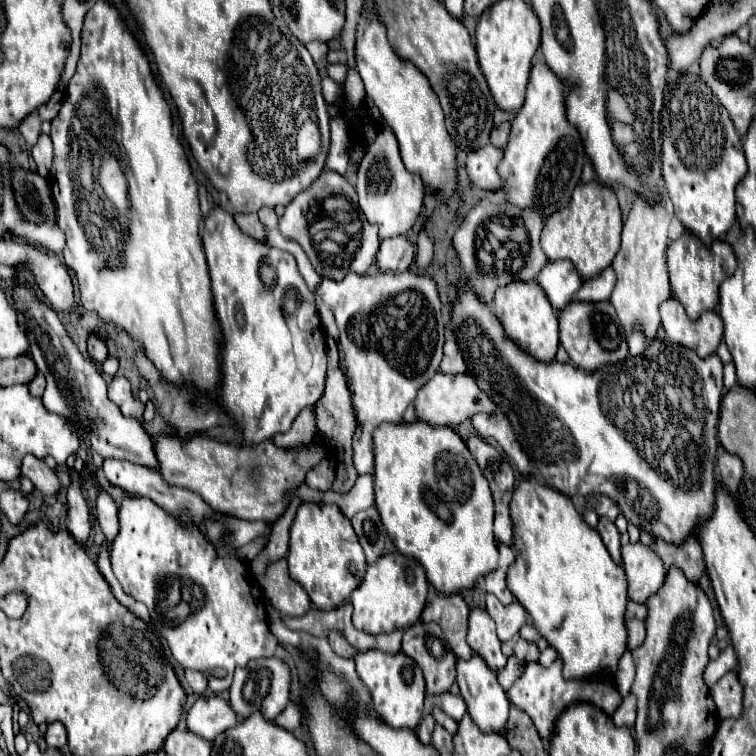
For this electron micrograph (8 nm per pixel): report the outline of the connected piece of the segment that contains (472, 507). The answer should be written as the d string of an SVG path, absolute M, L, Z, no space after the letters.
M414 421L378 427L374 447L376 509L380 511L388 537L400 553L416 559L424 567L426 579L436 587L436 591L450 595L472 589L480 577L494 571L498 563L498 549L492 535L492 495L488 481L480 473L462 437L452 427L432 427L424 421Z

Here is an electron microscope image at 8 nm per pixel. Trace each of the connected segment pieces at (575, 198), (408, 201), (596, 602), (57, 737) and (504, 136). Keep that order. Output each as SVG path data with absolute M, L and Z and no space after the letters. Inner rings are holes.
M596 181L578 183L568 207L562 207L560 211L556 211L556 215L544 221L540 245L548 261L568 259L576 267L580 279L588 281L596 277L602 269L612 265L612 259L620 249L620 231L622 215L614 191Z
M386 125L378 131L376 139L368 143L364 149L364 157L356 171L356 193L364 217L370 223L378 225L380 239L386 239L388 235L408 233L416 223L416 219L420 217L426 189L416 175L406 171L398 153L398 141L390 131L390 127Z
M526 479L514 491L510 503L514 519L514 553L516 563L508 571L508 587L512 595L532 617L538 633L556 649L562 661L564 679L592 679L602 673L614 675L618 661L626 651L626 587L628 579L624 569L612 561L600 535L590 529L584 517L576 511L570 497L550 489L536 479Z
M50 723L48 729L46 729L46 735L44 735L48 747L54 747L54 749L60 749L66 745L66 729L60 725L60 723Z
M498 123L490 131L490 143L496 147L504 147L504 143L508 141L508 127L510 127L510 123Z

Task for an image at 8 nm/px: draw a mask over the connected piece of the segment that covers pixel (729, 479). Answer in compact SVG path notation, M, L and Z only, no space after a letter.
M724 451L720 457L718 457L718 473L722 477L722 485L730 491L736 493L736 485L740 483L742 479L742 463L738 459L738 455L734 453L728 453Z

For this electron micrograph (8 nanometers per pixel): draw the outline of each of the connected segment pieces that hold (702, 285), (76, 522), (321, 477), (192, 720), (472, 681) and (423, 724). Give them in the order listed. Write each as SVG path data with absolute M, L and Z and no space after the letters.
M690 231L682 233L676 241L668 245L668 273L674 297L682 303L690 319L698 319L700 313L716 309L718 305L718 285L736 269L736 257L726 241L714 241L706 247Z
M72 485L66 489L66 497L68 497L68 517L66 517L66 527L72 533L74 541L78 545L86 545L88 537L90 537L90 509L88 503L80 491L78 485Z
M324 459L318 467L312 467L306 473L306 485L324 493L324 491L332 489L332 477L334 477L334 469L330 469L328 461Z
M200 695L188 711L188 729L208 741L238 723L236 713L220 695Z
M472 655L472 659L468 661L458 661L456 663L456 671L458 671L458 687L460 687L460 695L466 701L468 713L472 717L472 721L482 729L482 731L496 731L502 733L506 729L506 721L508 721L508 709L510 709L510 701L504 693L504 689L500 687L496 673L488 671L488 667L484 667L484 659L480 659L478 655Z
M426 715L426 717L420 721L420 725L418 725L418 739L420 739L420 743L424 743L424 745L430 743L434 723L436 723L436 721L434 721L432 715Z

